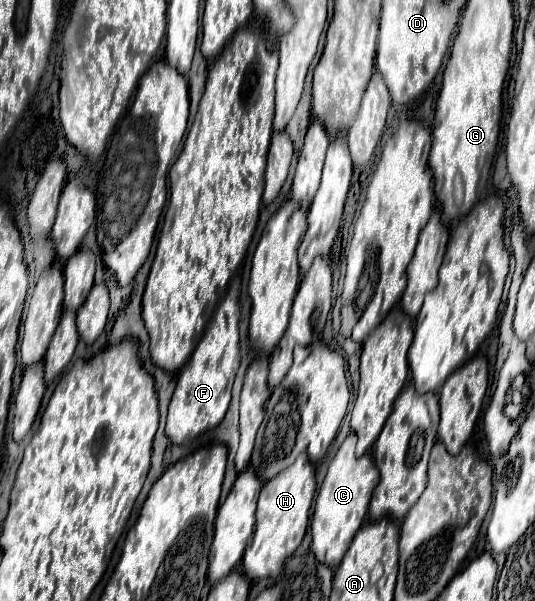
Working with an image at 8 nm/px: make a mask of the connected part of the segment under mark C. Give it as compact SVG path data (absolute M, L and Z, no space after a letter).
M350 432L328 466L328 472L318 490L314 514L312 514L312 552L316 554L320 562L332 568L340 564L344 552L350 546L350 540L362 526L364 516L368 512L368 502L378 484L378 469L371 456L366 453L356 458L354 448L356 448L356 434Z

